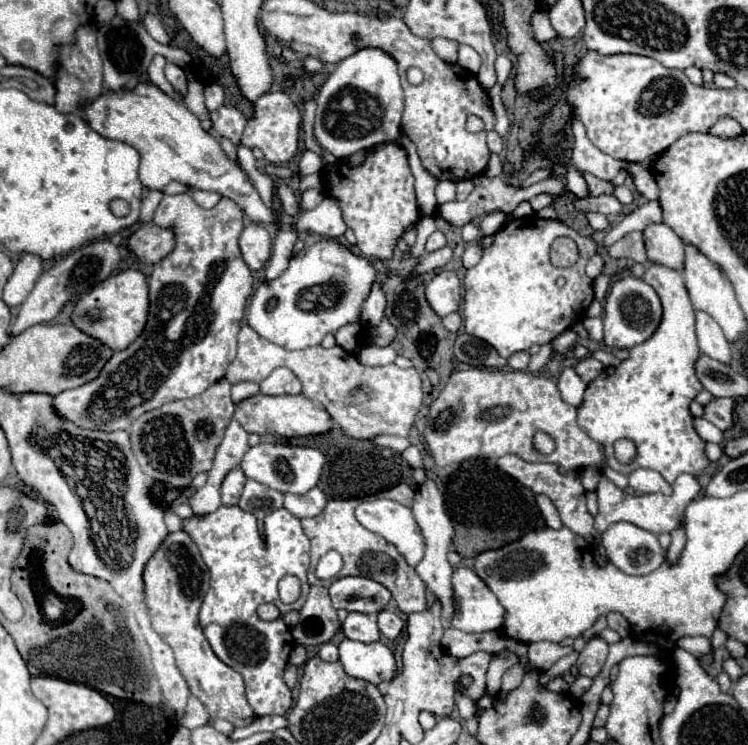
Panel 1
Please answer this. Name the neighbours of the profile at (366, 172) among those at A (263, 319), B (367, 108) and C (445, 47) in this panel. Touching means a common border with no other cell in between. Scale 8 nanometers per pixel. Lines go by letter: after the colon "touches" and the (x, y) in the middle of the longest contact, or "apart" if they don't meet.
A: touches (364, 255)
B: touches (386, 142)
C: apart

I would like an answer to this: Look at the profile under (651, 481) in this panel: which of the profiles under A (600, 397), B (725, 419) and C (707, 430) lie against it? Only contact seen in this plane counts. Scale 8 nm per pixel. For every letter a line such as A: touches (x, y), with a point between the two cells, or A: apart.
A: touches (652, 470)
B: apart
C: apart

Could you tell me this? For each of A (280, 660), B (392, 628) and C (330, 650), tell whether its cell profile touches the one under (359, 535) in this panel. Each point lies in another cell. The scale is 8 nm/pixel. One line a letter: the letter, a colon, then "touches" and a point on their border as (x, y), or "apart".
A: touches (310, 543)
B: touches (398, 611)
C: apart

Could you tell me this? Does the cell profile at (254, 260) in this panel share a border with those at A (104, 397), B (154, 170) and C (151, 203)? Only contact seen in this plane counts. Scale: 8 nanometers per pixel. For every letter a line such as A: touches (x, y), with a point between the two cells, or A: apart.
A: touches (241, 252)
B: touches (257, 222)
C: apart

